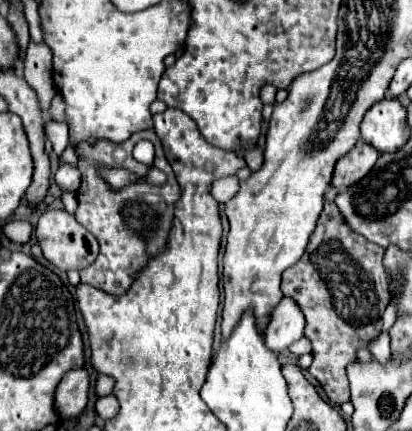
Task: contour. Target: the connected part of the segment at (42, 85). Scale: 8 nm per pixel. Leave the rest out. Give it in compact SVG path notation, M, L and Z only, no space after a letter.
M28 44L24 56L24 78L36 88L44 112L48 112L50 100L54 98L54 80L52 80L52 50L46 44Z

